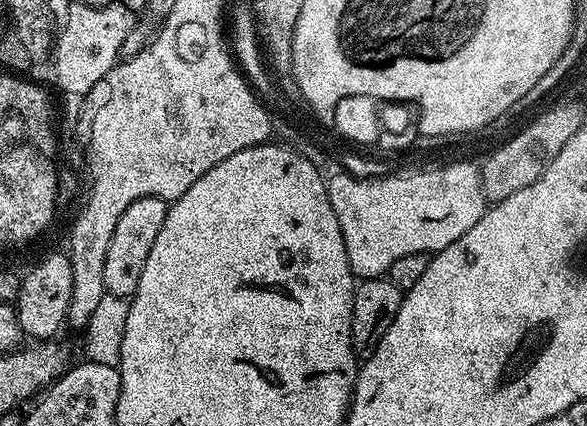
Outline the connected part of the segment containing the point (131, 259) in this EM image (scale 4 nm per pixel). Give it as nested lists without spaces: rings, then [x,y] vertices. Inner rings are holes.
[[[158,195],[131,201],[131,205],[123,209],[123,217],[119,217],[115,233],[111,233],[111,245],[107,245],[107,262],[103,265],[103,285],[108,294],[129,299],[135,289],[139,289],[139,277],[143,277],[147,253],[151,253],[151,245],[155,245],[155,237],[159,237],[159,229],[163,229],[168,212],[166,200],[160,199]]]

